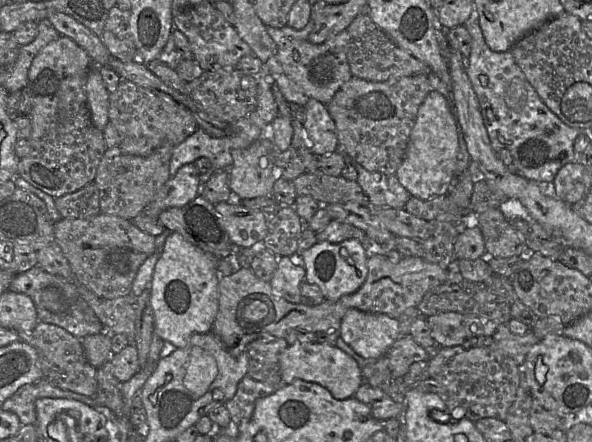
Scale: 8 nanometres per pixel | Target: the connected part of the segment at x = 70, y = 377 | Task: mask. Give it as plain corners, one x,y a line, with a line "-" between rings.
38,322
32,331
17,332
20,340
32,346
38,357
41,379
53,386
87,397
94,397
97,390
97,369
85,357
81,339
56,325

